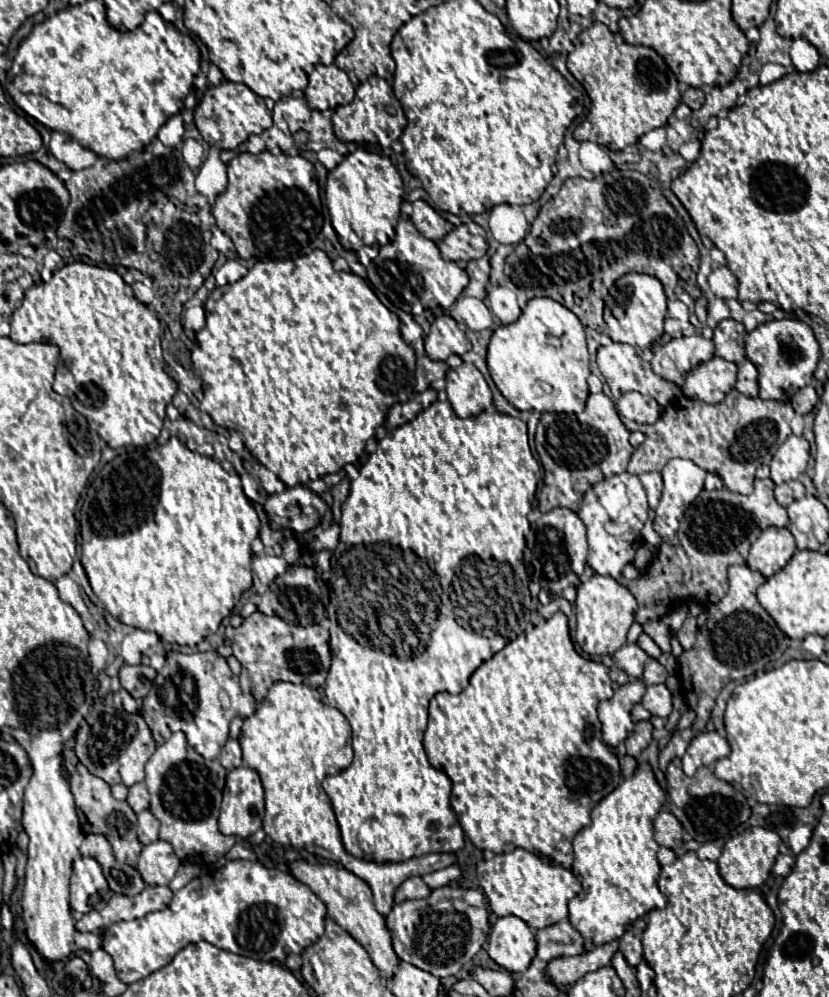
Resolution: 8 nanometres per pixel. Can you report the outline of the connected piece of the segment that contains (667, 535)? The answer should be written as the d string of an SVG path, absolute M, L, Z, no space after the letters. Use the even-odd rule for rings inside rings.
M670 459L662 469L664 489L656 507L654 531L670 545L676 545L676 531L694 497L704 489L706 471L688 459Z

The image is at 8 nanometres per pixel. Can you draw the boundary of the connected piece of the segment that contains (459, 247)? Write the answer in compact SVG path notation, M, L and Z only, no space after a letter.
M471 221L452 229L450 233L446 233L438 241L438 249L440 249L442 257L450 259L450 261L480 259L486 255L488 250L488 243L485 237L485 230Z

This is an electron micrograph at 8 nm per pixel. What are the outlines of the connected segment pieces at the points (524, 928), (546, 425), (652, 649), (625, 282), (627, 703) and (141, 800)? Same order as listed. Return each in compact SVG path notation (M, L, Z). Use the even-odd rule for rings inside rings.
M500 917L490 933L488 955L502 969L524 973L536 955L536 935L520 917Z
M610 399L610 421L604 421L604 417L596 417L600 421L590 423L588 427L584 427L576 415L566 415L566 413L542 413L540 423L538 423L538 433L536 433L536 451L540 457L540 463L544 468L543 487L541 489L540 497L538 497L538 507L542 513L556 509L556 507L568 507L572 511L578 511L580 507L580 499L582 493L586 489L590 489L596 481L610 477L614 473L622 473L626 471L626 465L630 461L632 455L632 445L628 443L630 431L622 425L618 411Z
M642 633L640 637L638 637L638 645L640 645L640 649L648 655L648 657L654 657L654 659L658 659L660 655L662 655L662 651L660 651L660 647L652 641L652 637L648 637L646 633Z
M628 273L624 277L620 277L616 281L616 287L628 295L628 305L626 307L626 315L619 321L623 331L626 333L608 333L614 341L620 341L620 343L628 343L632 345L632 333L636 337L636 345L638 347L650 347L654 341L658 341L664 333L664 317L666 317L666 293L664 293L664 287L662 283L656 279L656 277L650 277L650 275L642 275L642 273ZM630 319L630 321L628 321ZM630 325L632 325L632 333L630 333Z
M642 681L626 683L618 687L612 699L602 701L598 705L598 717L602 723L602 741L610 749L618 747L632 733L634 723L630 719L630 709L642 699L644 691L646 685L642 685Z
M136 783L136 785L132 785L126 801L128 801L128 805L130 805L136 813L148 809L148 807L150 807L150 793L148 793L146 785L144 785L144 783Z

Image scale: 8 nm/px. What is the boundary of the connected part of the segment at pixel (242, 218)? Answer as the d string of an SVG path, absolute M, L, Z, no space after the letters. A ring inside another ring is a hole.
M262 151L260 155L252 155L252 153L240 153L236 155L230 163L228 163L228 185L224 189L224 193L220 193L212 205L212 215L216 219L216 225L220 231L224 231L232 243L236 245L236 251L242 259L250 259L250 257L258 257L260 261L268 261L268 259L294 259L294 257L300 257L306 253L306 249L312 245L312 241L316 239L316 235L320 233L322 229L322 209L320 209L320 193L318 193L318 183L316 183L316 171L314 171L314 165L310 161L306 161L304 157L296 155L296 157L290 157L290 155L281 152L280 154L274 155L270 151Z

